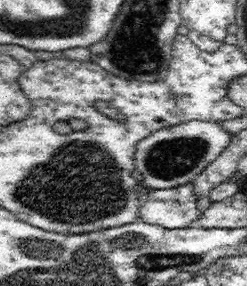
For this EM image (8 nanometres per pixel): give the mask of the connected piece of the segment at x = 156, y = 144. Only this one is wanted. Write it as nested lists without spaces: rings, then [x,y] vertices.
[[[200,119],[172,124],[144,137],[136,143],[134,155],[136,171],[143,175],[143,191],[167,190],[193,182],[222,151],[225,151],[230,141],[230,133],[218,122]]]

